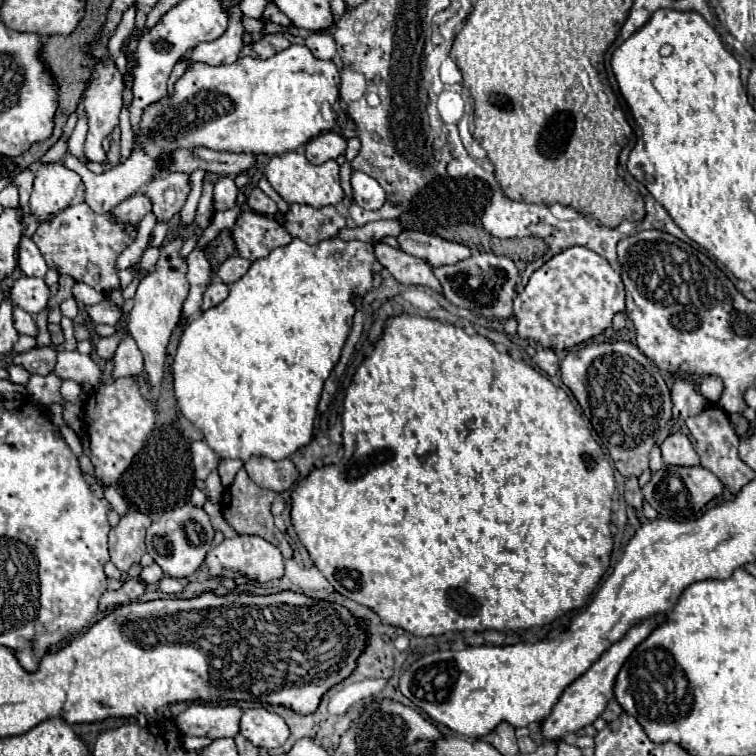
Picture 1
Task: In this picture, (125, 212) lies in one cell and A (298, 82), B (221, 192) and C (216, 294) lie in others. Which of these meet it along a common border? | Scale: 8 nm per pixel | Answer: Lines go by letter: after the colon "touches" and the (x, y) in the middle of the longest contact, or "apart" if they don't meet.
A: touches (125, 199)
B: apart
C: apart

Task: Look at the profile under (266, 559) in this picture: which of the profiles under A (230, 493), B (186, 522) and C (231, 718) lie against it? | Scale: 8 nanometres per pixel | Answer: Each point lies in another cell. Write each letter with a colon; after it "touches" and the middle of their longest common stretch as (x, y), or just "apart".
A: touches (265, 538)
B: touches (207, 553)
C: apart

